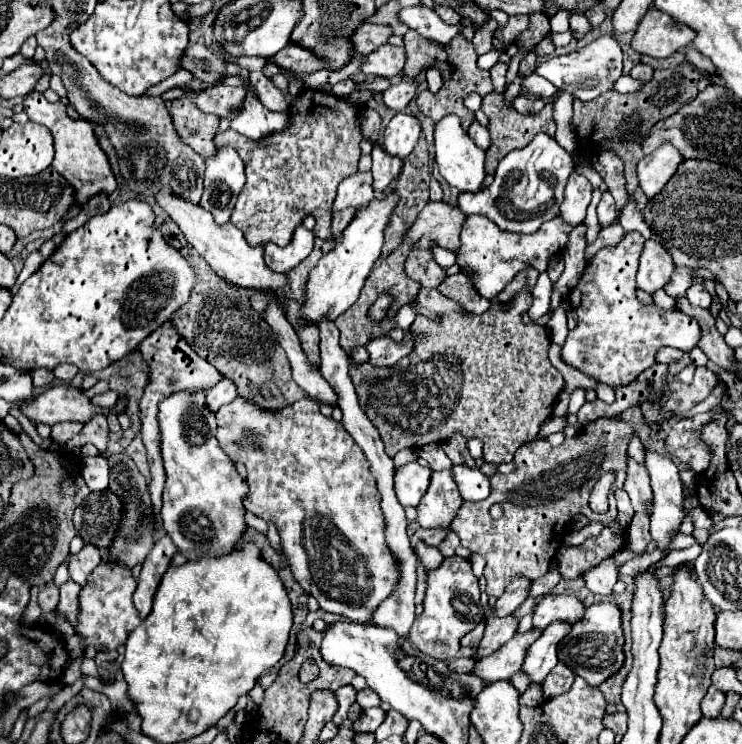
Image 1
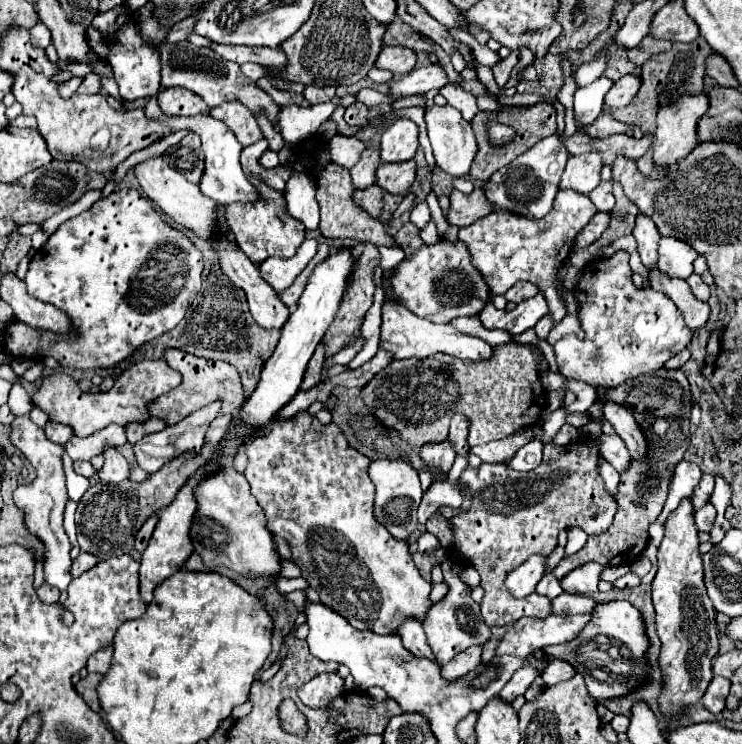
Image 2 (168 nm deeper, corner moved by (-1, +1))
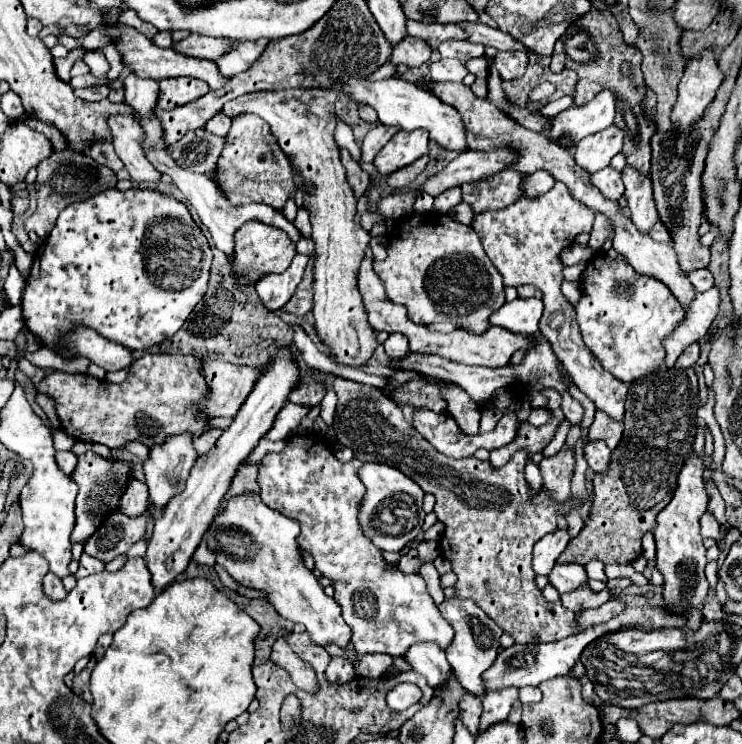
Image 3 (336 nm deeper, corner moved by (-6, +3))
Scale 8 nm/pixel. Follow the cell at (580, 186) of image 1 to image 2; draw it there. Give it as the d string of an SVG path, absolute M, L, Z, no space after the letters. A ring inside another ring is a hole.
M583 153L569 157L567 169L561 177L561 187L571 187L579 193L591 193L601 183L603 159L599 153Z

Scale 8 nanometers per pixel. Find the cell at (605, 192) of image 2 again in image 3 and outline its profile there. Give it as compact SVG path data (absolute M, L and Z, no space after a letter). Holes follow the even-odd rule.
M606 167L594 175L590 175L590 181L594 187L598 187L602 191L602 195L610 201L618 201L624 195L624 183L618 171L614 171L612 167Z

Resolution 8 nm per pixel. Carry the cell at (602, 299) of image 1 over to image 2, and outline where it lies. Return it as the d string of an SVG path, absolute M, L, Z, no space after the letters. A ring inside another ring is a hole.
M617 251L613 257L607 257L607 259L589 261L583 269L581 281L575 287L575 297L581 305L579 323L581 323L583 335L581 337L565 335L553 347L559 373L563 373L565 377L611 389L625 383L627 379L661 369L669 357L683 351L691 341L693 331L685 325L681 311L677 309L677 305L673 305L673 301L669 301L669 297L653 289L647 289L647 287L639 289L633 285L629 255L625 251Z

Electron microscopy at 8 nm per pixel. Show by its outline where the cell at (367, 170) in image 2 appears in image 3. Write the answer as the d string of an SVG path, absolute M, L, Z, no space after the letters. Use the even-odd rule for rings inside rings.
M376 125L374 129L368 131L368 135L362 141L362 151L360 151L360 163L372 163L378 151L392 139L392 135L398 129L386 127L386 125Z

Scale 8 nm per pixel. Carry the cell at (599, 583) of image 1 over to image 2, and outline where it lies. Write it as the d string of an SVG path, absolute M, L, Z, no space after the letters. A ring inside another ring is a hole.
M585 563L585 565L569 571L563 579L559 579L559 583L561 583L561 587L563 587L565 593L583 593L583 595L589 595L589 593L597 591L601 569L603 567L597 565L597 563Z

